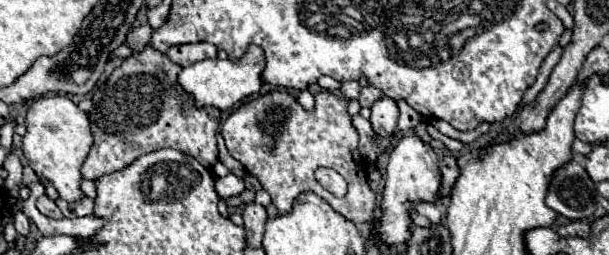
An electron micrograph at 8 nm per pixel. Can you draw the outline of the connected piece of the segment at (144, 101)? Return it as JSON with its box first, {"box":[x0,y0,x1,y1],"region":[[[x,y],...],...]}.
{"box":[82,46,220,180],"region":[[[146,46],[142,52],[128,56],[122,66],[110,74],[108,82],[94,90],[94,110],[88,112],[94,146],[82,164],[82,178],[96,180],[112,174],[138,156],[160,148],[174,148],[194,156],[206,168],[218,162],[216,132],[220,126],[220,110],[212,106],[190,106],[190,98],[186,98],[182,86],[178,86],[180,70],[182,68],[166,54]]]}

